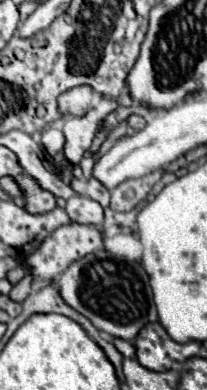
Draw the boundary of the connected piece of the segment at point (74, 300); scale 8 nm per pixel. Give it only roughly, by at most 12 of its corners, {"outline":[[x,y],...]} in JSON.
{"outline":[[96,250],[56,278],[98,330],[158,322],[140,262]]}

